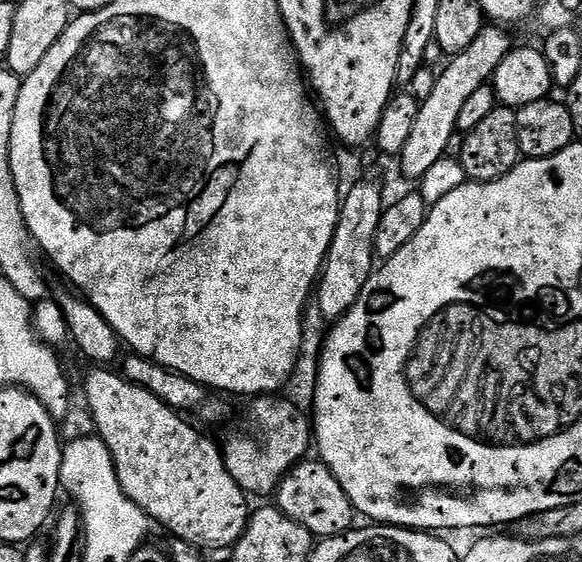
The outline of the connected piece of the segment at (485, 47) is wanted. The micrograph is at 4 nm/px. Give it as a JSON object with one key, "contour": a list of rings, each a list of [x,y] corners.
{"contour":[[[484,26],[481,34],[473,38],[473,43],[461,54],[450,57],[441,71],[435,77],[433,94],[425,98],[419,105],[417,122],[409,134],[409,142],[405,142],[405,150],[399,153],[397,163],[403,167],[403,172],[415,182],[422,181],[425,174],[437,161],[444,159],[445,146],[449,138],[459,131],[457,118],[461,118],[461,109],[465,101],[477,90],[488,87],[489,81],[494,77],[497,66],[511,53],[513,41],[506,27]]]}

